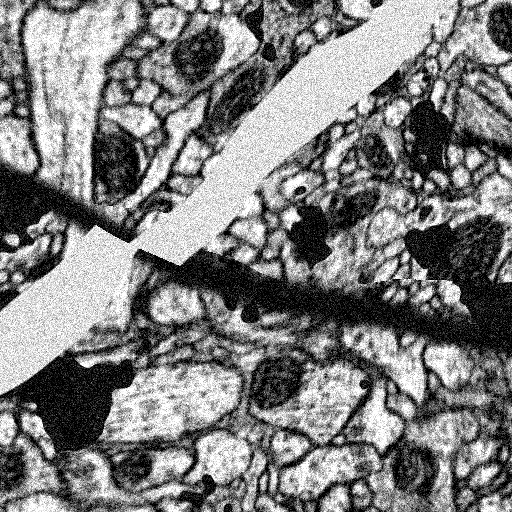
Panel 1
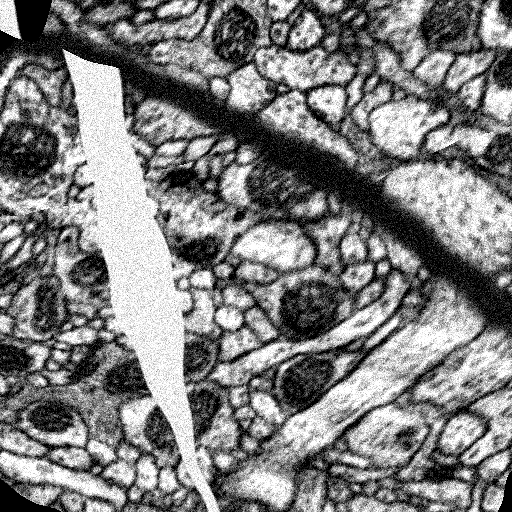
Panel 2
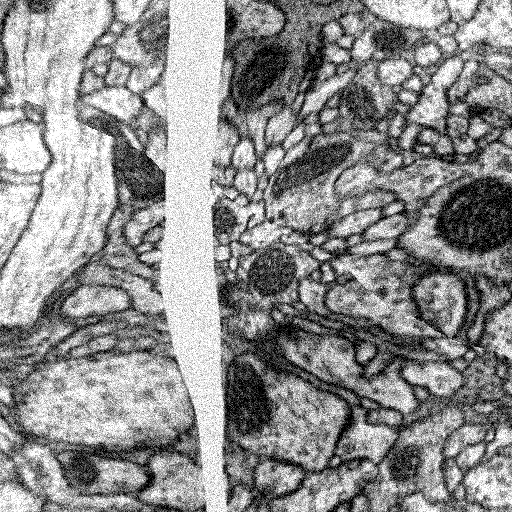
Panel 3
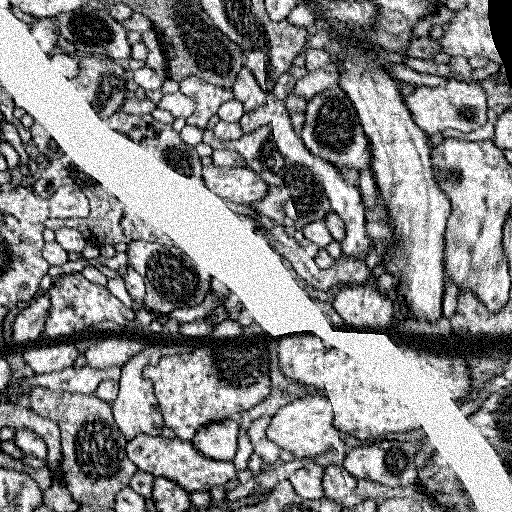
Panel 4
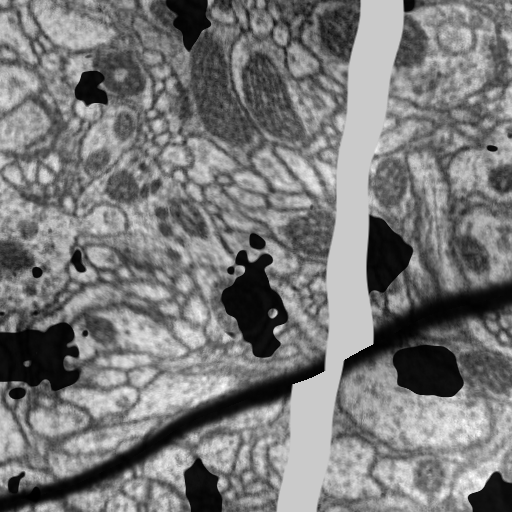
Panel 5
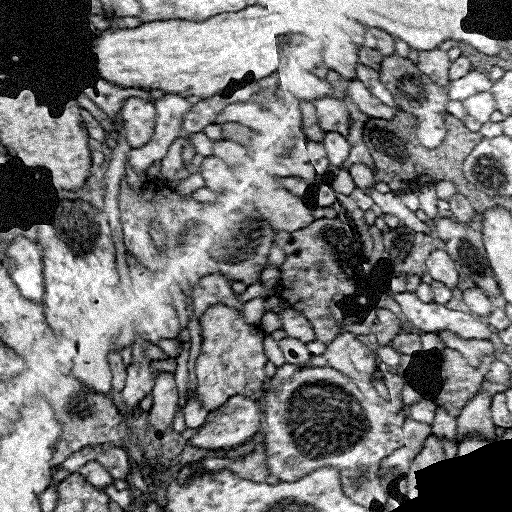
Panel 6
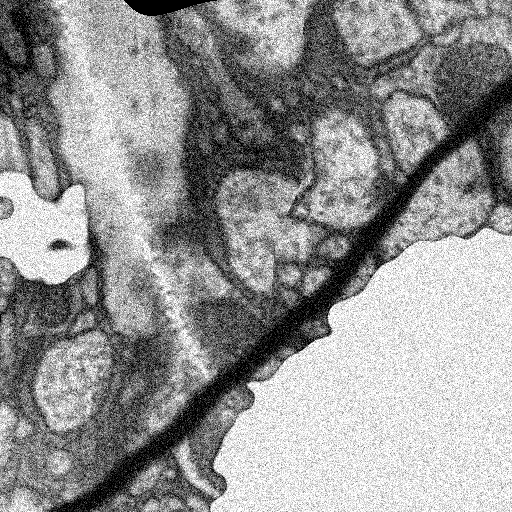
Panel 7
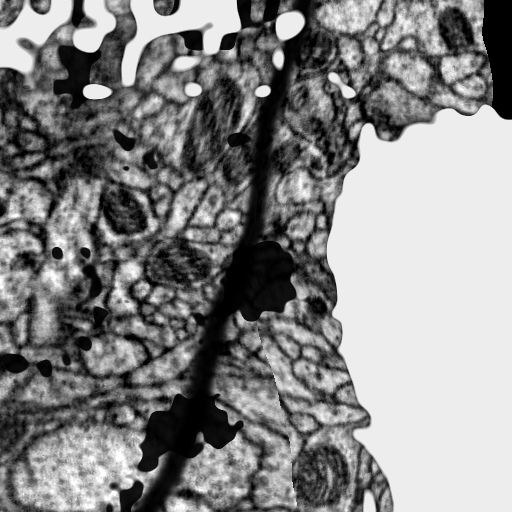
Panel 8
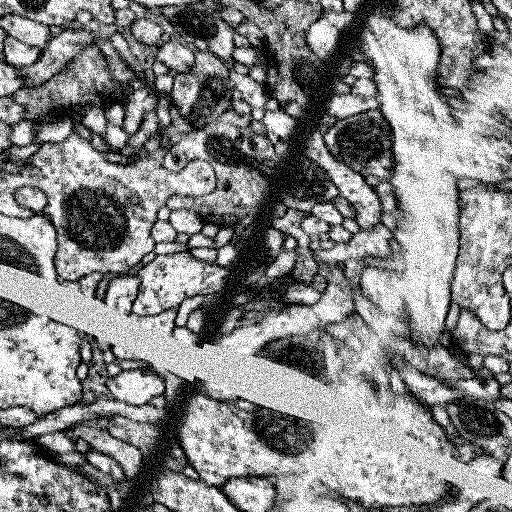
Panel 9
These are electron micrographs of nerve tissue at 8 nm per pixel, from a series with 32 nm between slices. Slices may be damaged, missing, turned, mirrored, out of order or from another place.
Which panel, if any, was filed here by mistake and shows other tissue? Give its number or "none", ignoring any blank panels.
7

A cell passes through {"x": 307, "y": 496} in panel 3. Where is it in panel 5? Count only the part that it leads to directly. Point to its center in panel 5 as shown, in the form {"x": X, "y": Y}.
{"x": 173, "y": 464}

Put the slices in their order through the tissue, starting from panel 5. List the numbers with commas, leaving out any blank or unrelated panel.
5, 8, 4, 2, 9, 1, 3, 6

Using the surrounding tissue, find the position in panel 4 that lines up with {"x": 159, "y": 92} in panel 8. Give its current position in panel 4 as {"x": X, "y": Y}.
{"x": 294, "y": 6}

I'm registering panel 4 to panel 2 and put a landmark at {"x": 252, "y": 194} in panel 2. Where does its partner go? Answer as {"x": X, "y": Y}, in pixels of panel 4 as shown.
{"x": 154, "y": 255}

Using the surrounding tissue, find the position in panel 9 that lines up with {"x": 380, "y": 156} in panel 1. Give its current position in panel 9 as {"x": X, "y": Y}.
{"x": 204, "y": 102}

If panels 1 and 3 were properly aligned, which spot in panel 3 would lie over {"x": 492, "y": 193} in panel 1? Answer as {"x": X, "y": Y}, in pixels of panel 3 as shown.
{"x": 494, "y": 158}

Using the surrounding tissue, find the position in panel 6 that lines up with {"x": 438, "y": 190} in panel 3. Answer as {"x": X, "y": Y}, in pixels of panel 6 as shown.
{"x": 339, "y": 371}

